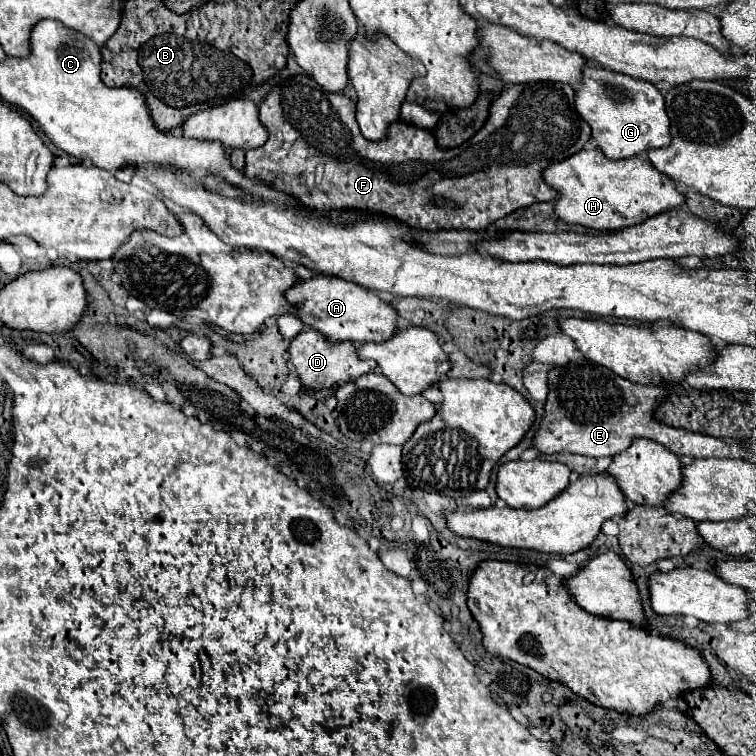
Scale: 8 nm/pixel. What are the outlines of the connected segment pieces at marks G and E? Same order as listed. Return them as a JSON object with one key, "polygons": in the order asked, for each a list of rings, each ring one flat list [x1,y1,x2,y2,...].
{"polygons":[[[584,65,574,101,578,115,592,127,592,139,608,159,628,159,648,149,668,147,670,143,670,119,664,111,664,97,648,81]],[[586,359,552,369,548,373,548,387,550,399,546,399,546,415,532,439,532,445,544,455,578,453,586,457,614,457,628,449,634,437,648,437,676,455,752,459,752,453,740,443,728,445,722,439,704,433,692,433,654,421,652,411,656,409,656,403,660,403,660,395,664,395,662,387,632,383]]]}

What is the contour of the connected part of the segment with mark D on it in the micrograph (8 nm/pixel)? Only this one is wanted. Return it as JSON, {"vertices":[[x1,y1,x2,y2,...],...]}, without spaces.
{"vertices":[[300,331,288,347,288,361,294,365,302,385,306,389,330,389,334,385,342,385,348,381,354,381,366,373,372,373,376,369,376,361,362,361,356,355,356,347,352,343,328,343,326,339,320,339,314,331]]}

